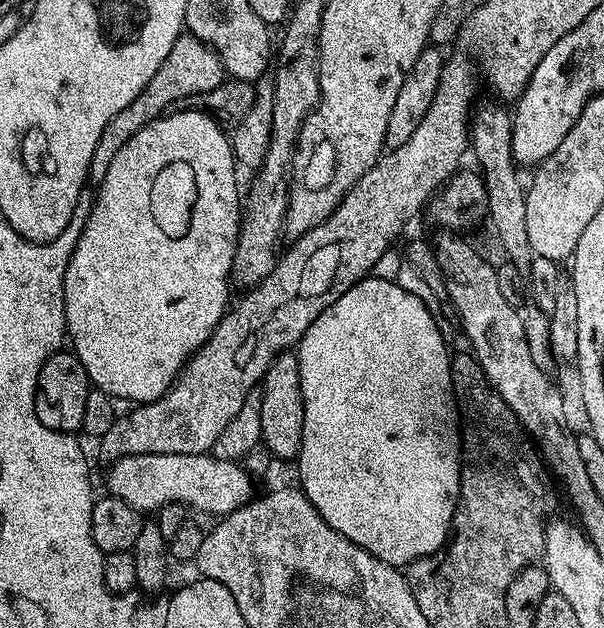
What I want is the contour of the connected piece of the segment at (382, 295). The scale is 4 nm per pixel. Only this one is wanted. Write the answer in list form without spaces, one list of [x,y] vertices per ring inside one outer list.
[[[369,276],[354,284],[330,308],[326,308],[306,328],[298,347],[300,359],[300,387],[304,397],[304,423],[302,424],[302,444],[298,455],[300,462],[299,489],[318,508],[318,516],[342,532],[354,544],[358,544],[370,556],[397,568],[407,568],[419,558],[436,556],[443,551],[452,529],[452,517],[456,511],[456,501],[460,495],[460,468],[462,465],[462,426],[458,421],[458,402],[452,393],[452,360],[450,350],[426,304],[397,286],[396,282]]]

